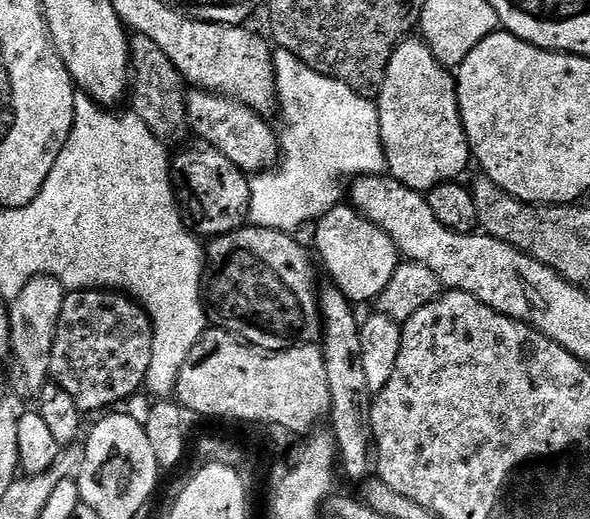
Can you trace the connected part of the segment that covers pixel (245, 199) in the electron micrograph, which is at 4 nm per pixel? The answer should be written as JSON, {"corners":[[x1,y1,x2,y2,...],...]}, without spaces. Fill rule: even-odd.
{"corners":[[203,142,189,143,181,147,176,157,170,160,170,188,176,191,174,202,180,208,180,216,184,219,188,231,197,238,215,238,237,232,249,223,248,211,250,210,250,176,243,172,226,154,214,150,214,146]]}

